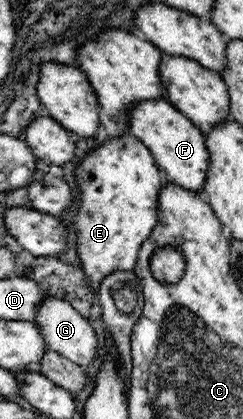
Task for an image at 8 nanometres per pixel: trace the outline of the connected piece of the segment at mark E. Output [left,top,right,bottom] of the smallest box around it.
[70,132,164,290]

